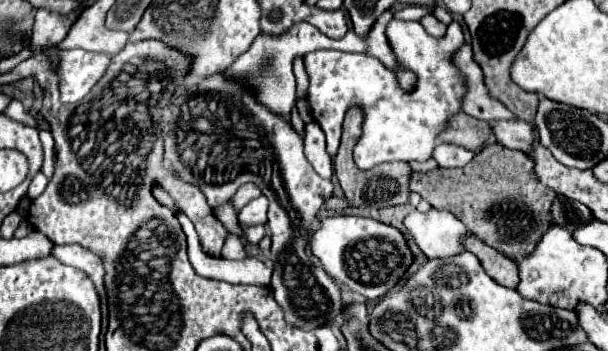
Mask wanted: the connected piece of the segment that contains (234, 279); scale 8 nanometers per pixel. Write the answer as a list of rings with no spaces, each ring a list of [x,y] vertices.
[[[177,213],[177,218],[186,235],[187,254],[195,272],[205,278],[223,280],[229,284],[255,284],[269,286],[271,268],[265,266],[259,258],[243,258],[243,260],[227,260],[221,256],[211,256],[203,252],[199,244],[199,236],[193,223],[185,214]]]

